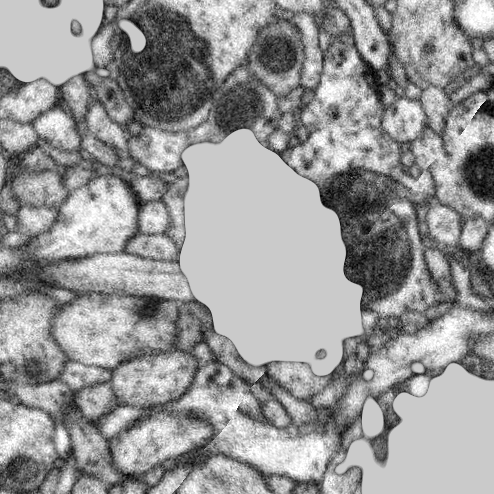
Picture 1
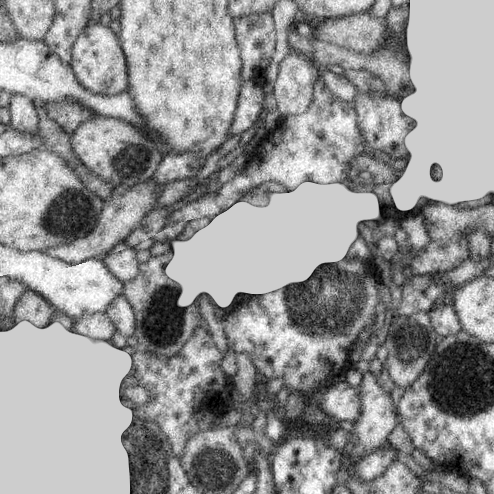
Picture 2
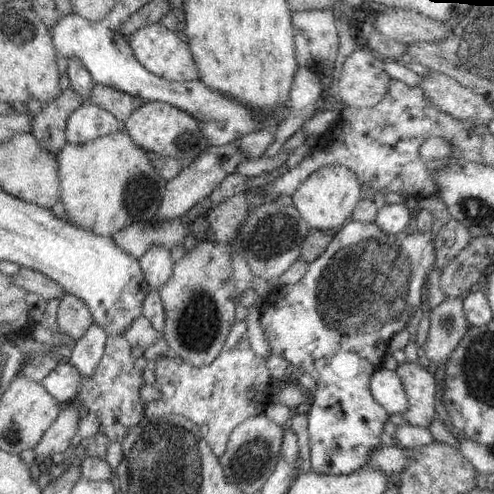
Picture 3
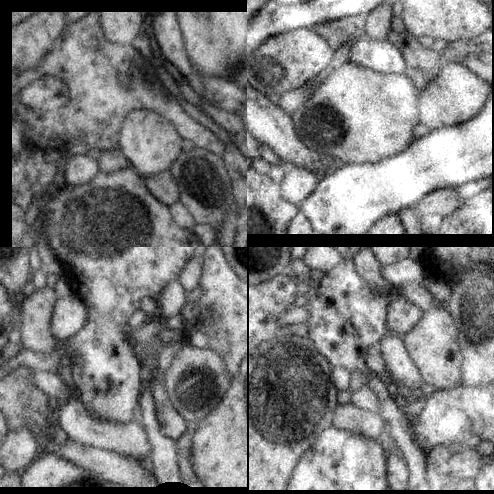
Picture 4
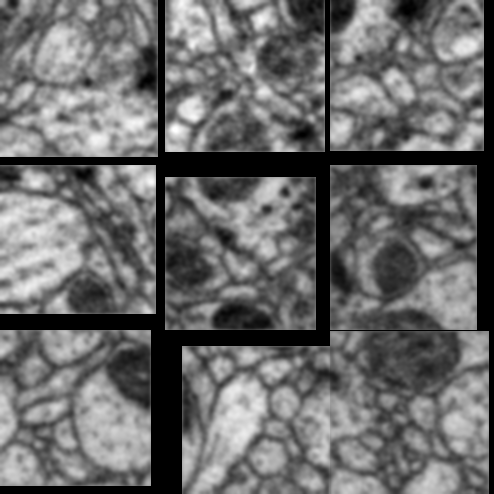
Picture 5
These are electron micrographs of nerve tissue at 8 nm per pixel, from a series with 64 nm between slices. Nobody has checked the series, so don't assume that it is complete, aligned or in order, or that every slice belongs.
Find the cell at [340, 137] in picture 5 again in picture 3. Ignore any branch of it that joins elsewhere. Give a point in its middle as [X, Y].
[387, 389]

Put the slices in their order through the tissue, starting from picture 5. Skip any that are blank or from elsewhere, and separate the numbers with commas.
5, 2, 4, 3, 1

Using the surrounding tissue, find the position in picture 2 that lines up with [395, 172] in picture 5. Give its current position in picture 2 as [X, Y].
[306, 467]

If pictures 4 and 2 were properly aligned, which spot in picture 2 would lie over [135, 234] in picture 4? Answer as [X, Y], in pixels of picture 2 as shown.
[298, 300]

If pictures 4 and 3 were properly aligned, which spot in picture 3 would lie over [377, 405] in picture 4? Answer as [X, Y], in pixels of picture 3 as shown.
[81, 475]

